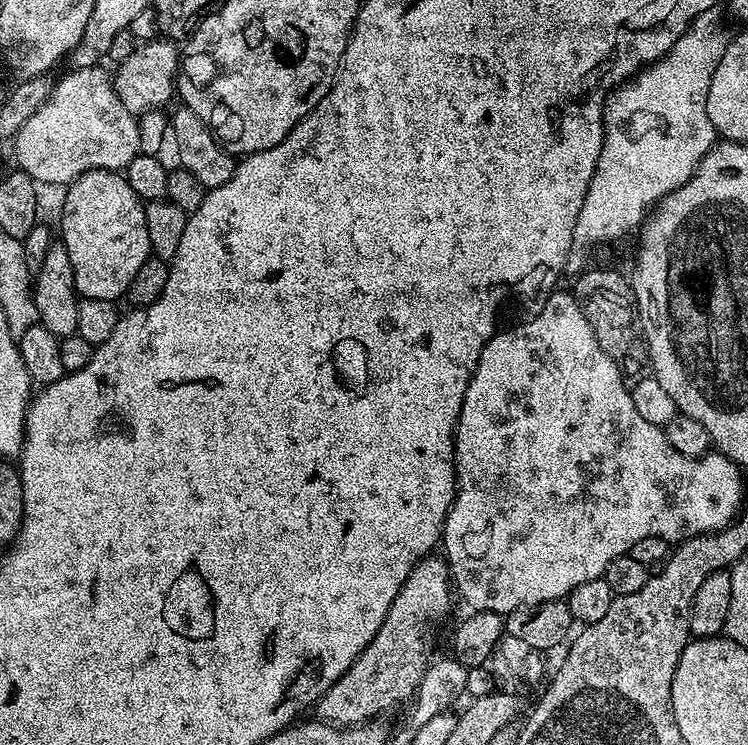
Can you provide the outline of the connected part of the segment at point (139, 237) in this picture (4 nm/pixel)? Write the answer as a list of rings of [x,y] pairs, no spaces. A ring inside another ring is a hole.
[[[90,170],[86,174],[82,174],[77,180],[73,180],[67,185],[64,196],[64,209],[60,212],[60,232],[58,228],[58,236],[62,243],[66,246],[66,254],[70,254],[70,266],[74,266],[74,282],[76,283],[76,291],[85,300],[111,300],[119,301],[127,293],[130,282],[134,282],[134,274],[138,274],[142,262],[146,262],[152,256],[152,247],[150,246],[150,234],[146,234],[146,214],[144,213],[145,201],[141,200],[138,194],[134,194],[134,190],[130,190],[130,182],[127,175],[120,172],[107,172],[106,170]]]

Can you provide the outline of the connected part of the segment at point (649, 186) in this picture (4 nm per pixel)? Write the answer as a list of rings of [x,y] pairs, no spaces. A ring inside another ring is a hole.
[[[706,10],[701,16],[695,17],[687,31],[682,34],[682,38],[688,40],[688,42],[686,42],[686,50],[688,50],[688,46],[694,48],[694,42],[692,42],[694,38],[698,40],[698,56],[696,56],[696,58],[698,58],[698,64],[688,64],[688,56],[684,56],[684,42],[682,42],[682,38],[678,38],[672,49],[667,53],[667,55],[665,55],[666,62],[670,62],[670,64],[664,64],[660,60],[657,60],[647,68],[641,68],[632,79],[625,80],[624,83],[621,84],[619,88],[615,89],[615,91],[609,95],[608,99],[605,100],[602,154],[598,154],[598,166],[594,170],[594,176],[590,178],[590,184],[586,190],[584,201],[582,202],[582,210],[578,210],[578,222],[574,222],[572,249],[568,255],[568,261],[564,263],[564,272],[567,273],[567,275],[570,274],[569,277],[575,278],[579,276],[581,272],[589,267],[590,261],[588,261],[588,255],[591,254],[592,247],[594,247],[595,244],[604,244],[607,240],[620,240],[627,234],[627,232],[634,231],[633,233],[635,233],[637,229],[643,225],[646,219],[646,213],[649,211],[650,206],[655,205],[656,201],[660,200],[661,197],[676,190],[678,186],[685,184],[685,182],[696,172],[696,167],[700,165],[702,158],[706,158],[706,154],[712,149],[712,145],[717,143],[718,133],[716,127],[712,125],[710,118],[706,114],[706,98],[708,97],[708,91],[710,90],[710,78],[714,78],[714,70],[718,70],[718,62],[726,50],[729,37],[727,35],[724,36],[724,28],[718,21],[716,21],[716,14],[715,11]],[[648,110],[652,110],[652,112],[664,116],[664,120],[668,122],[668,128],[656,132],[656,136],[648,136]]]

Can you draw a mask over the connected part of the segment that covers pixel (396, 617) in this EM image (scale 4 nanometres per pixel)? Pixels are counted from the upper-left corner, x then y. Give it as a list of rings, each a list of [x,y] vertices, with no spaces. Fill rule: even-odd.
[[[425,558],[416,563],[414,570],[398,590],[398,594],[378,630],[378,634],[374,634],[370,646],[366,646],[366,650],[362,650],[362,654],[358,654],[358,658],[350,666],[350,670],[346,670],[342,674],[342,678],[338,678],[334,682],[334,686],[330,686],[326,690],[326,694],[322,694],[316,701],[314,705],[315,715],[324,723],[337,726],[367,724],[383,717],[380,716],[383,712],[398,707],[403,700],[408,702],[415,697],[416,688],[422,682],[423,672],[428,668],[434,656],[434,653],[432,653],[432,639],[436,636],[436,627],[439,626],[440,619],[443,618],[444,611],[447,610],[452,596],[454,600],[452,573],[448,571],[447,559],[432,559]]]

